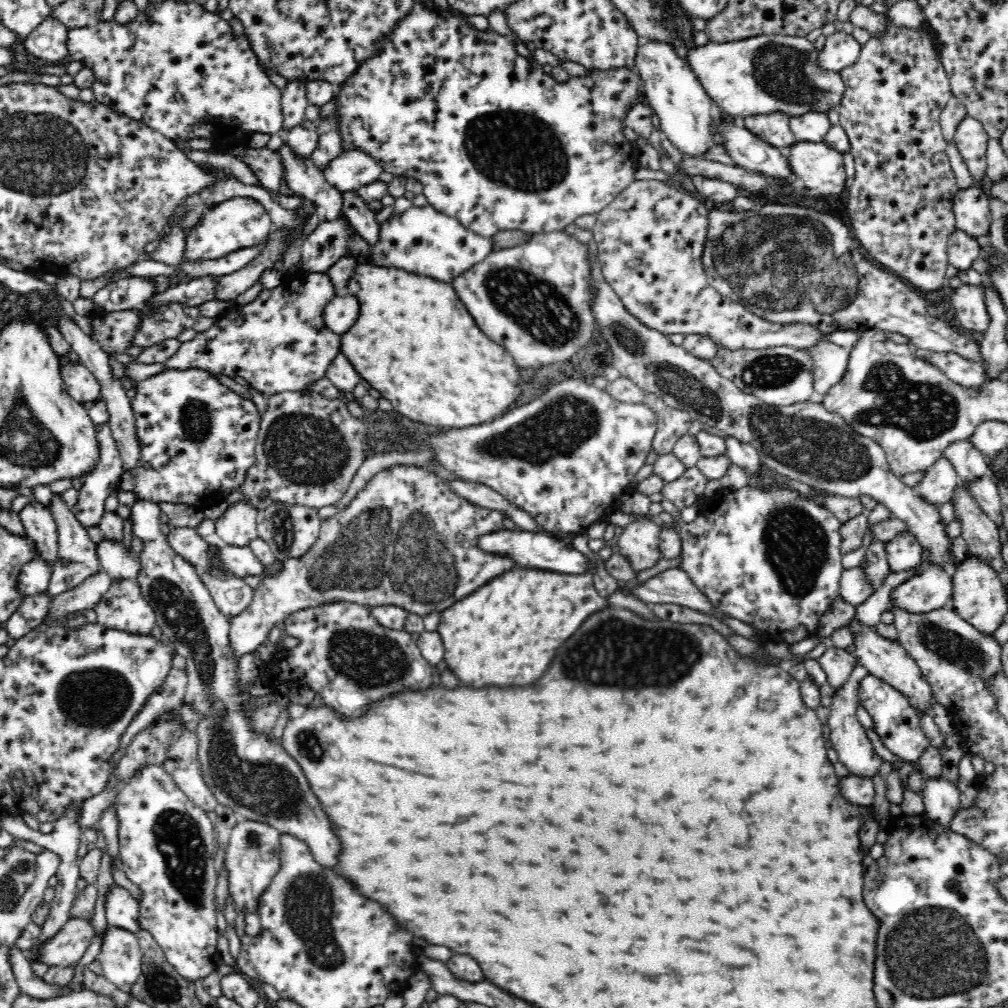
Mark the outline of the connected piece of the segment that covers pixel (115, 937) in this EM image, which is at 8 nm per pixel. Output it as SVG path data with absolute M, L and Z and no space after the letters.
M107 927L106 937L97 959L104 977L118 990L131 993L132 986L142 975L142 950L136 933L121 928Z

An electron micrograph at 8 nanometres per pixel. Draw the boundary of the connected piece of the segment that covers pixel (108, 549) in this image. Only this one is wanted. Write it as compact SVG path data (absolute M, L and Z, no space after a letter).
M106 537L96 544L96 555L100 561L100 571L104 569L113 579L134 579L141 571L139 557L124 547L122 539Z

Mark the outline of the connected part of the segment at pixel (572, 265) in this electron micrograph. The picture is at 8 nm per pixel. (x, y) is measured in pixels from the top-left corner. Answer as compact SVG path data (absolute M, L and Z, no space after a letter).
M566 231L531 233L521 245L495 249L450 284L482 332L504 346L522 368L570 360L597 331L592 312L592 269L586 244Z

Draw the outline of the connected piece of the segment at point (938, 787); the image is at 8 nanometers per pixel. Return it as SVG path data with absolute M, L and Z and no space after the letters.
M944 777L925 778L925 787L920 794L925 806L924 814L940 825L949 826L961 808L957 783Z

